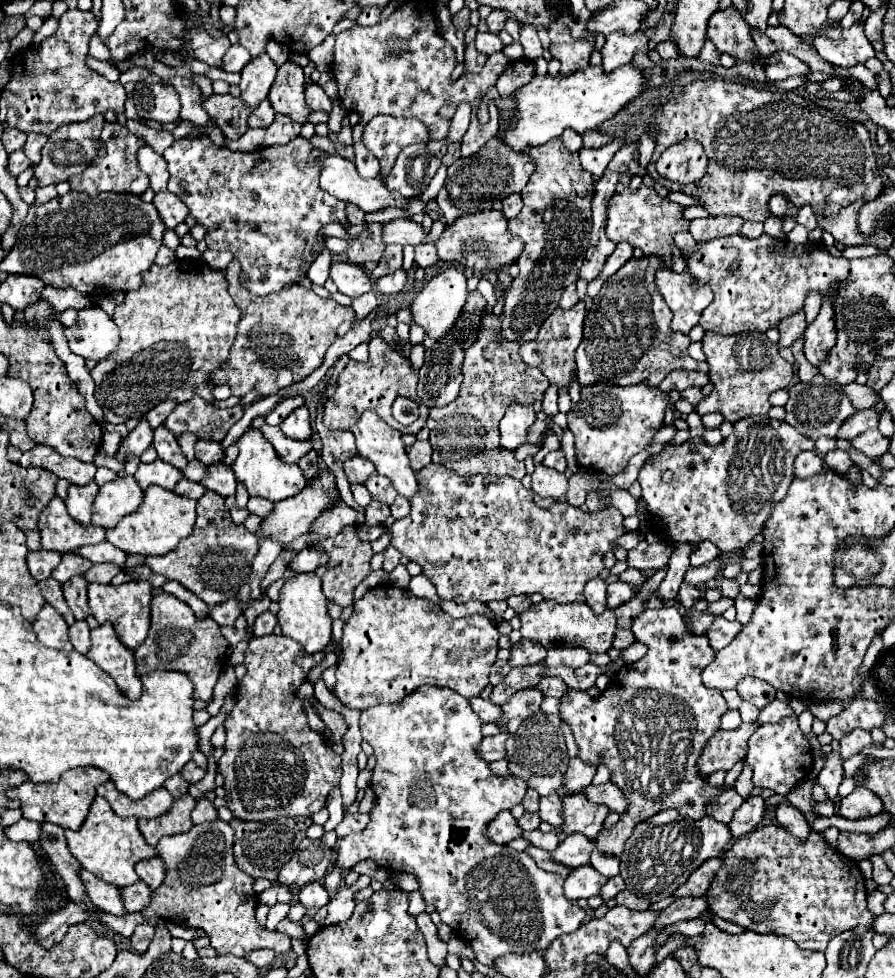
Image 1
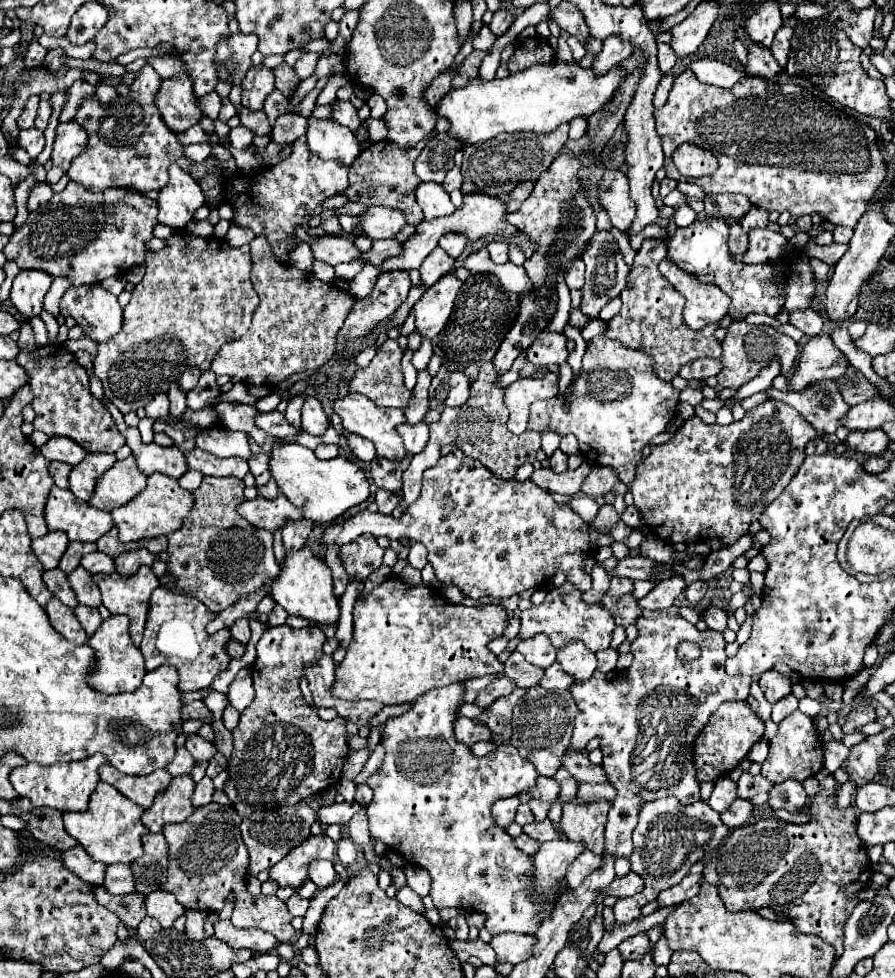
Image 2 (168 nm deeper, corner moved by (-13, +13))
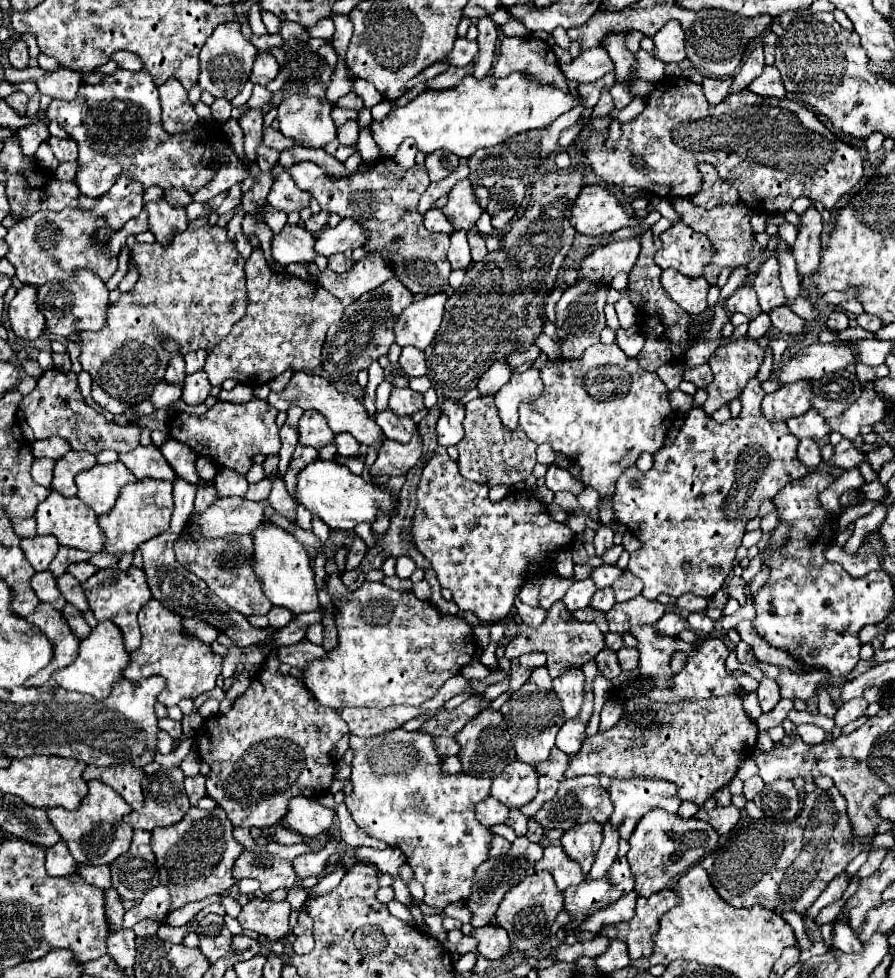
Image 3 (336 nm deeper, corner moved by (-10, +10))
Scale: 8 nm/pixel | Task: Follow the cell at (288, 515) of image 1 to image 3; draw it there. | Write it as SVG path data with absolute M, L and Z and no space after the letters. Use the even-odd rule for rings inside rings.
M219 498L195 522L205 538L221 538L227 534L251 534L263 518L269 502L247 502L245 498Z

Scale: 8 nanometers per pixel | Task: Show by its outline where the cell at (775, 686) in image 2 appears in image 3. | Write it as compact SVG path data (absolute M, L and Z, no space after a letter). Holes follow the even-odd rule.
M763 678L759 688L757 688L757 696L759 696L759 706L763 712L769 712L773 710L773 706L781 700L779 698L779 686L775 680L771 678Z

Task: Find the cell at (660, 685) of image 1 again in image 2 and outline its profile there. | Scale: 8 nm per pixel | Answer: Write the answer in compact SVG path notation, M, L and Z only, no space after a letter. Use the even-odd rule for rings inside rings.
M672 605L668 607L666 611L644 611L642 617L636 621L636 627L638 627L638 639L632 643L630 647L630 653L634 655L634 663L630 665L630 669L624 669L620 671L612 681L606 680L606 674L615 669L615 651L611 648L600 650L596 653L601 670L594 671L594 675L588 679L588 681L582 681L582 683L572 683L570 687L570 693L578 705L578 715L576 715L576 721L574 721L574 735L572 735L572 743L570 747L574 749L584 749L586 743L594 737L600 739L600 749L604 753L604 767L606 767L606 773L610 773L610 781L614 785L614 789L618 791L618 797L612 801L612 809L608 813L608 823L606 823L606 853L608 855L614 855L614 857L630 857L632 853L632 831L638 823L638 813L642 809L644 803L648 801L656 801L656 799L662 799L662 797L676 797L680 799L684 805L690 805L690 803L696 803L700 801L700 783L696 779L696 767L694 767L694 741L696 737L702 733L702 729L706 727L706 719L728 699L738 699L738 701L746 701L746 697L750 695L750 683L752 679L750 677L730 677L726 675L724 671L724 661L726 661L726 651L724 651L724 635L718 633L718 631L712 631L712 629L706 629L706 631L698 631L692 623L688 623L680 613L678 613L678 605ZM682 641L690 641L690 643L696 643L700 647L700 657L694 659L694 661L682 661L678 659L678 645Z

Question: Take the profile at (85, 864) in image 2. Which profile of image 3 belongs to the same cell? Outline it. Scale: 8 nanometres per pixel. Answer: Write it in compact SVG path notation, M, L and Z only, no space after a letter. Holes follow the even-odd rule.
M57 842L55 846L47 848L47 860L45 860L45 868L47 874L51 876L67 876L75 872L75 860L71 858L71 852L67 850L65 842Z

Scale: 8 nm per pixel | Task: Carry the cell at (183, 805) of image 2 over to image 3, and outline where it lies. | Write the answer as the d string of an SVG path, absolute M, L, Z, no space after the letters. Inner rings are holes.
M179 766L175 768L161 768L157 770L155 774L151 776L145 776L143 778L143 796L145 796L145 802L143 802L143 808L141 810L135 810L135 812L129 812L123 820L127 824L131 824L131 828L139 828L139 830L147 830L151 832L153 828L159 828L159 826L171 826L175 822L179 822L185 812L189 810L189 800L187 800L187 794L183 790L183 770Z

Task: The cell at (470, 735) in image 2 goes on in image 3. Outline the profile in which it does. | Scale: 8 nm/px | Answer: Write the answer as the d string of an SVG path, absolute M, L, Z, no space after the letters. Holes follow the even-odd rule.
M435 738L435 750L439 756L447 758L459 752L459 744L455 742L455 738Z

